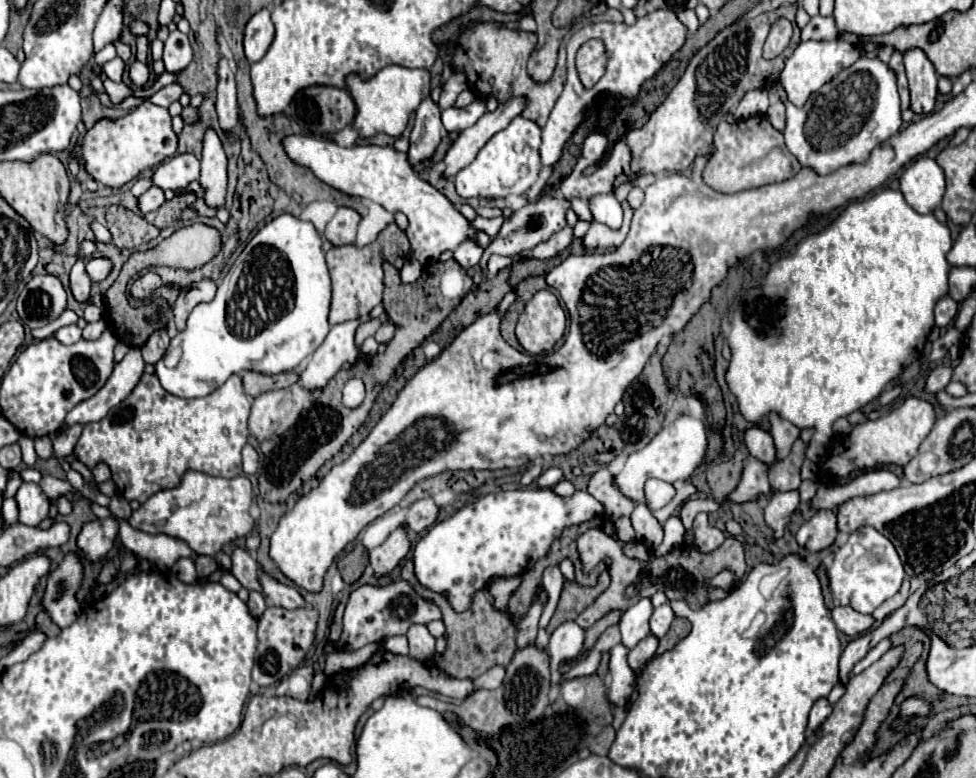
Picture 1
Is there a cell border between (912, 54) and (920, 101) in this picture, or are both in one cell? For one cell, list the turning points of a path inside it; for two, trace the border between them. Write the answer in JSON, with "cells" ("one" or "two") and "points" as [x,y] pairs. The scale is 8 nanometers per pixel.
{"cells":"one","points":[[913,86]]}

